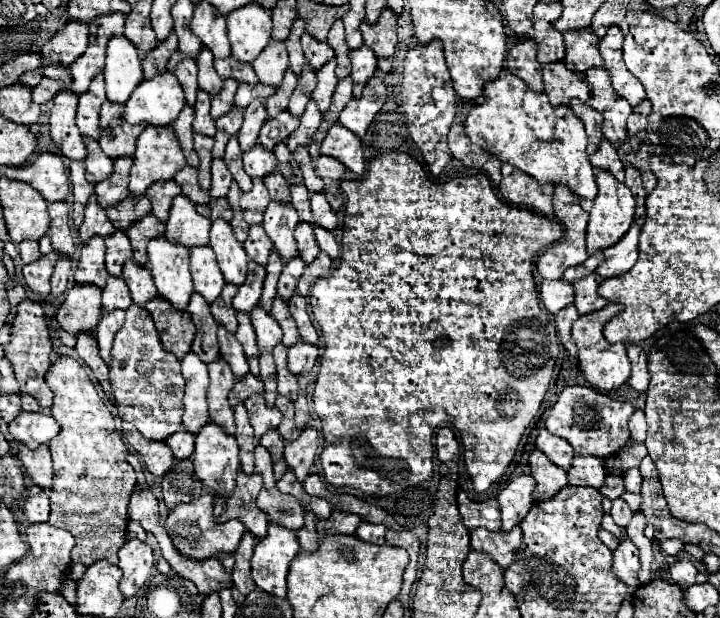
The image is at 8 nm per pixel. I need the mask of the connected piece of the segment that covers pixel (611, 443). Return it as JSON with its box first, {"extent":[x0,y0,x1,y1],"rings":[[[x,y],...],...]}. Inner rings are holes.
{"extent":[546,386,634,458],"rings":[[[568,386],[558,396],[558,402],[550,410],[546,420],[546,430],[554,436],[568,440],[574,446],[576,456],[598,456],[606,458],[622,450],[630,440],[628,420],[634,414],[634,408],[626,402],[612,400],[610,396],[590,388],[590,386]]]}

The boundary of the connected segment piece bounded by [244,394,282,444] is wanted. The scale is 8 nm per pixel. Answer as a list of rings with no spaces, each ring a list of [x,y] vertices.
[[[256,394],[254,398],[248,398],[244,402],[246,410],[248,410],[248,418],[250,418],[250,424],[254,428],[254,438],[256,442],[254,444],[260,444],[260,438],[262,434],[266,434],[268,430],[274,430],[280,426],[282,422],[282,414],[276,410],[276,408],[268,408],[266,402],[264,402],[264,396],[262,394]]]

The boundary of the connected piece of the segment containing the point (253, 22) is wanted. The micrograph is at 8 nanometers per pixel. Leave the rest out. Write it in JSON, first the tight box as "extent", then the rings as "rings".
{"extent":[226,2,272,64],"rings":[[[250,2],[226,16],[226,28],[232,56],[248,64],[254,62],[270,42],[272,16],[268,10],[262,10],[262,6]]]}

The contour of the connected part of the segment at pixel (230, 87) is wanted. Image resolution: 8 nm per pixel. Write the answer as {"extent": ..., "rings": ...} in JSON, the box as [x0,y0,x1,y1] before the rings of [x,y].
{"extent":[210,78,238,120],"rings":[[[230,78],[230,80],[224,82],[222,94],[218,94],[218,98],[212,98],[212,110],[210,110],[210,116],[212,116],[214,120],[222,118],[224,114],[228,114],[228,112],[232,110],[236,88],[238,88],[238,82],[234,82],[234,80]]]}

